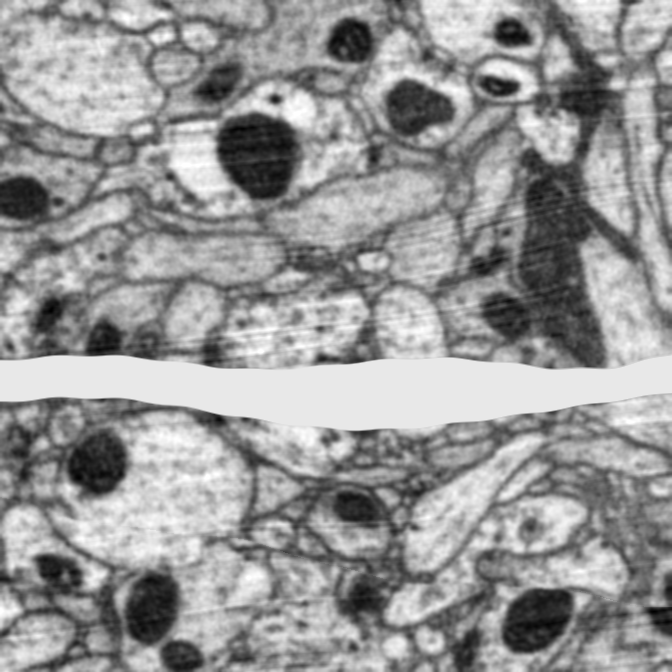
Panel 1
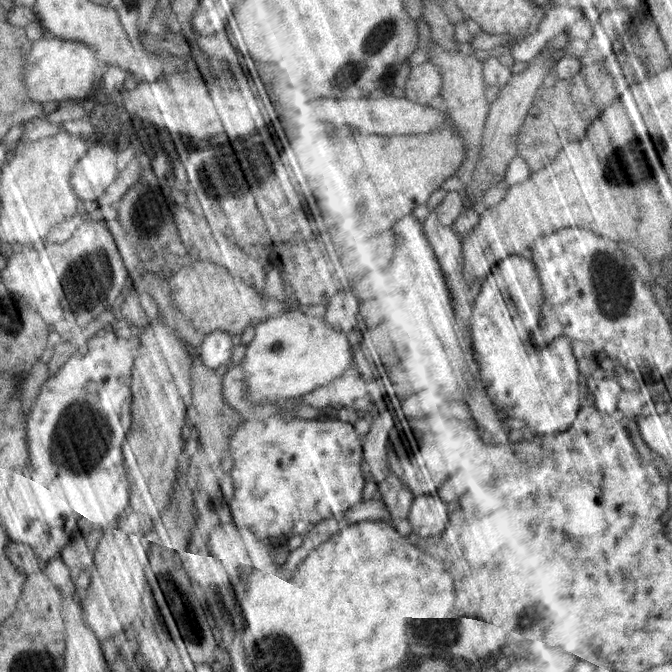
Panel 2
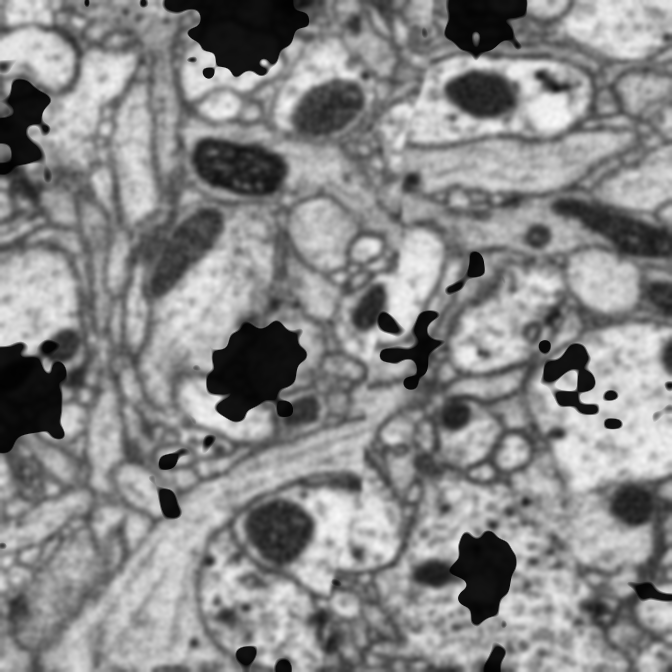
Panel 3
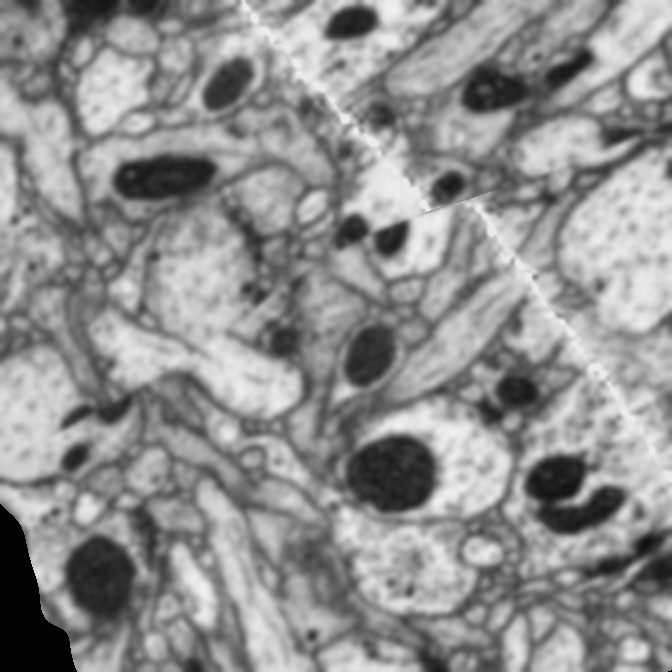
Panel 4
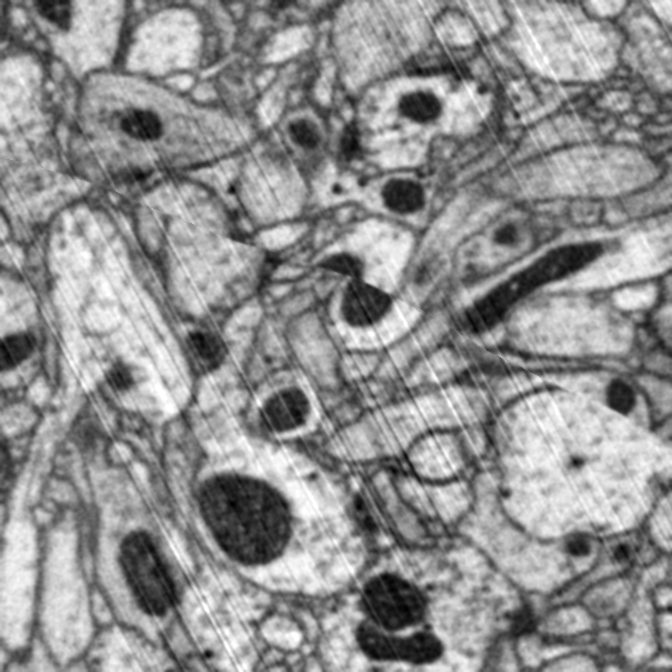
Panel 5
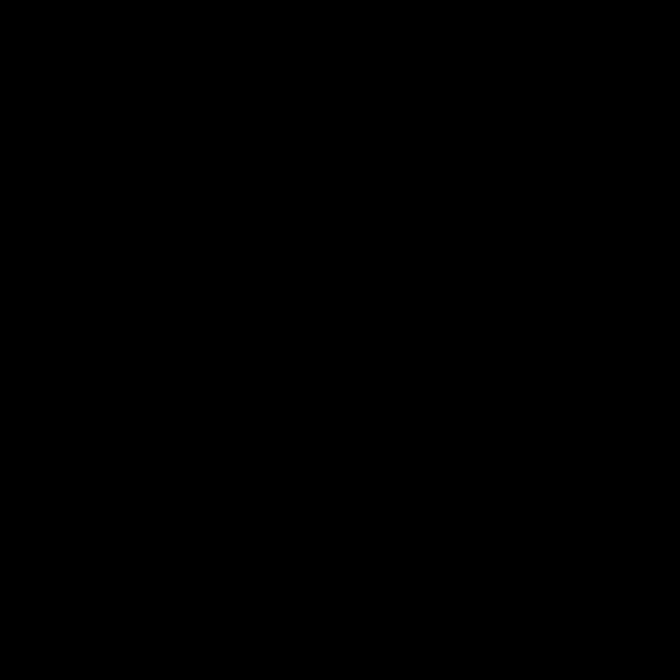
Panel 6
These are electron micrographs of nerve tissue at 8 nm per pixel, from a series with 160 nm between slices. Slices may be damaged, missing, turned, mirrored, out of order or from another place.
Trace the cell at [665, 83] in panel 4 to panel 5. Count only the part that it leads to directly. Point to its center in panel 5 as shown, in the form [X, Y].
[644, 296]

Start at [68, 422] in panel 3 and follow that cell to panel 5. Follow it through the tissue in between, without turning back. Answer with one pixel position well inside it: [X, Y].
[18, 418]

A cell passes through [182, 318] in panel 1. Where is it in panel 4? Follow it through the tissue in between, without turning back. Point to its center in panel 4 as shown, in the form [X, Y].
[555, 154]

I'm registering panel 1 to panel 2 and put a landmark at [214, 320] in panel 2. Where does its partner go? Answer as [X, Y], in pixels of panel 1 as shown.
[410, 246]

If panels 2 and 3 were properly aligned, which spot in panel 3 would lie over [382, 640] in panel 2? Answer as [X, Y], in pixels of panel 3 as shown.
[660, 453]

